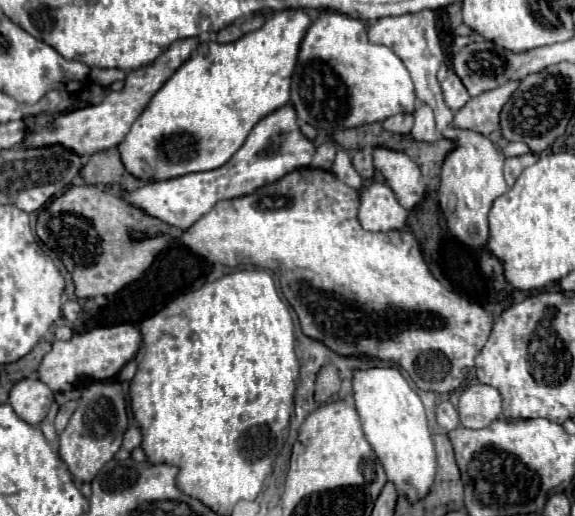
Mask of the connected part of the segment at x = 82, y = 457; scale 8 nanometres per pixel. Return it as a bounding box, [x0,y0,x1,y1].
[59,381,127,483]

